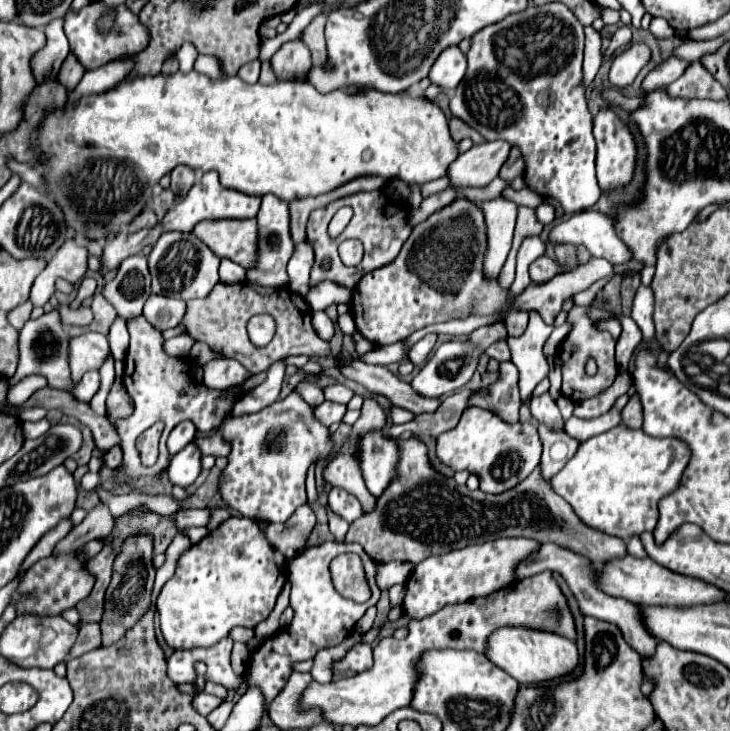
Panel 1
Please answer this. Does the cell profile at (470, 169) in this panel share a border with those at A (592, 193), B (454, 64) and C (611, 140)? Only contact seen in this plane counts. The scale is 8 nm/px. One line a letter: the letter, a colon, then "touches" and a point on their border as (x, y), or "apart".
A: touches (501, 140)
B: apart
C: apart

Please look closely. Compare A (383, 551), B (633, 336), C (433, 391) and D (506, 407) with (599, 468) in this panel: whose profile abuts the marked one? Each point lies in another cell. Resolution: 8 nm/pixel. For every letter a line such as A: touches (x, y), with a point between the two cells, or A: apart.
A: touches (581, 519)
B: apart
C: apart
D: apart

